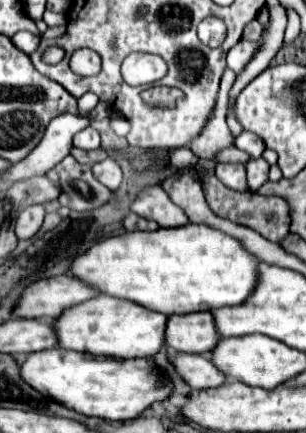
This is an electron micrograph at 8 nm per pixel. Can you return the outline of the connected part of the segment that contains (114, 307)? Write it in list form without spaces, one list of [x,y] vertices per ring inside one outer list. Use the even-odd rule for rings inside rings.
[[[99,295],[85,303],[67,309],[57,323],[59,347],[73,351],[87,351],[93,355],[109,355],[119,359],[155,357],[165,347],[165,321],[169,315],[141,307],[139,303]]]

